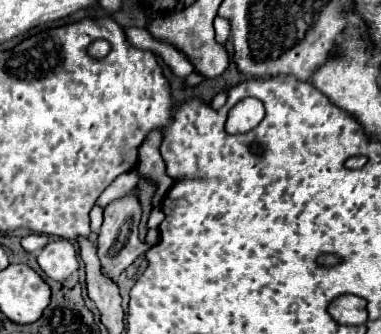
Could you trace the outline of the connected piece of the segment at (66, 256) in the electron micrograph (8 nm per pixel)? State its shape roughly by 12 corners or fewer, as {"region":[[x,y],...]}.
{"region":[[53,238],[39,252],[51,280],[65,280],[77,268],[69,240]]}

